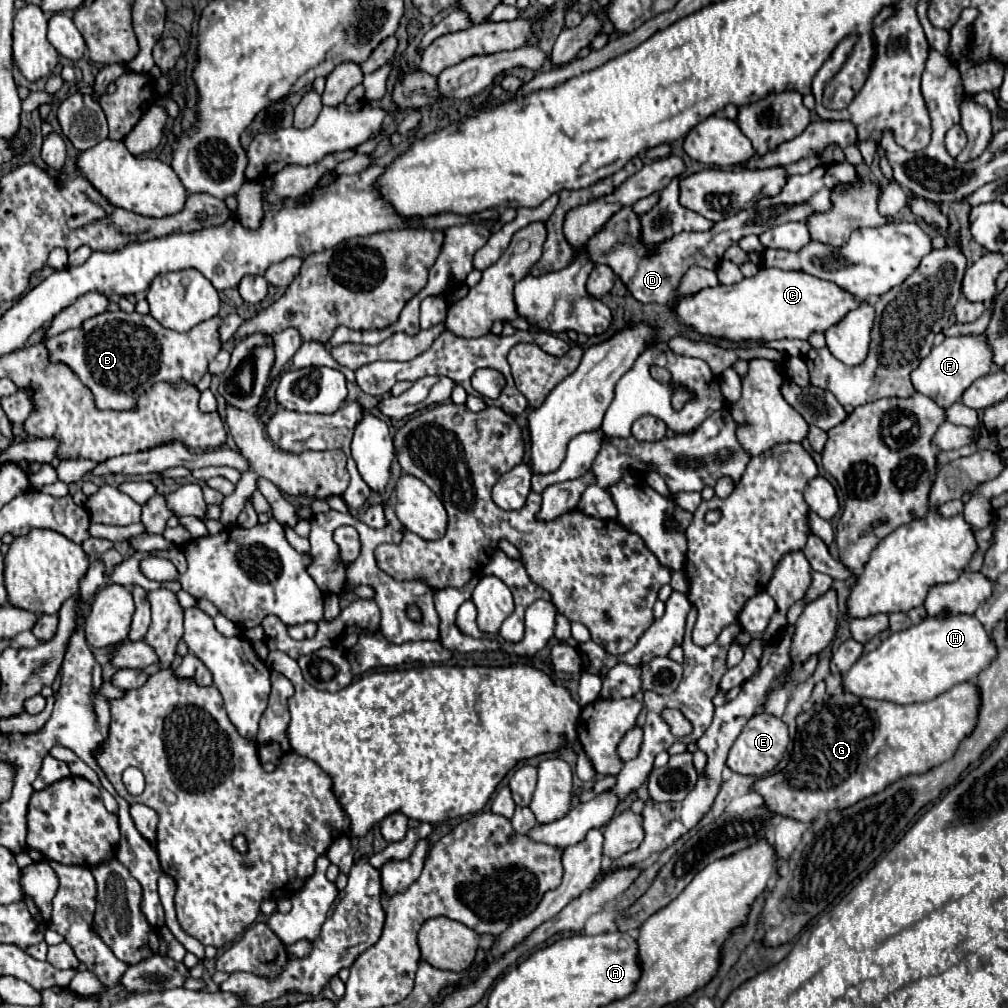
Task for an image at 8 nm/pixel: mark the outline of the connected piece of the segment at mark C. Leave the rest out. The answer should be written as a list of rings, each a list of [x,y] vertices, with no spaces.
[[[759,267],[755,277],[743,277],[733,285],[717,285],[701,289],[689,297],[681,297],[673,307],[677,323],[691,327],[699,335],[713,339],[727,339],[733,343],[741,341],[773,341],[773,339],[807,339],[815,331],[827,331],[851,307],[861,301],[847,295],[847,291],[803,275],[803,271],[781,271]]]

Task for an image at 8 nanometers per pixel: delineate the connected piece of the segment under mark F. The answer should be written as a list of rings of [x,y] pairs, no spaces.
[[[983,335],[975,337],[945,337],[945,341],[931,349],[927,357],[921,359],[919,367],[911,373],[911,383],[917,393],[931,397],[939,407],[951,407],[961,399],[963,391],[977,379],[991,371],[991,347]]]

